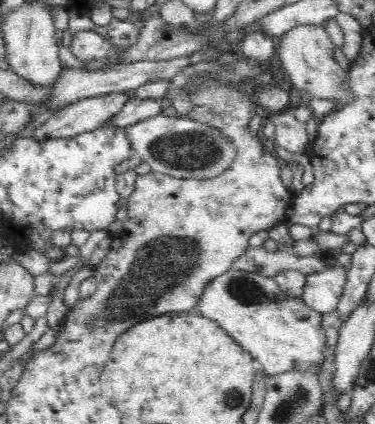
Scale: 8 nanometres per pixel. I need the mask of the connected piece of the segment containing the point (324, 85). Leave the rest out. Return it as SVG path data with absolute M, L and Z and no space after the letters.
M297 25L276 40L278 59L295 88L307 91L313 99L335 100L336 105L353 99L347 73L340 68L333 56L336 45L322 25Z

